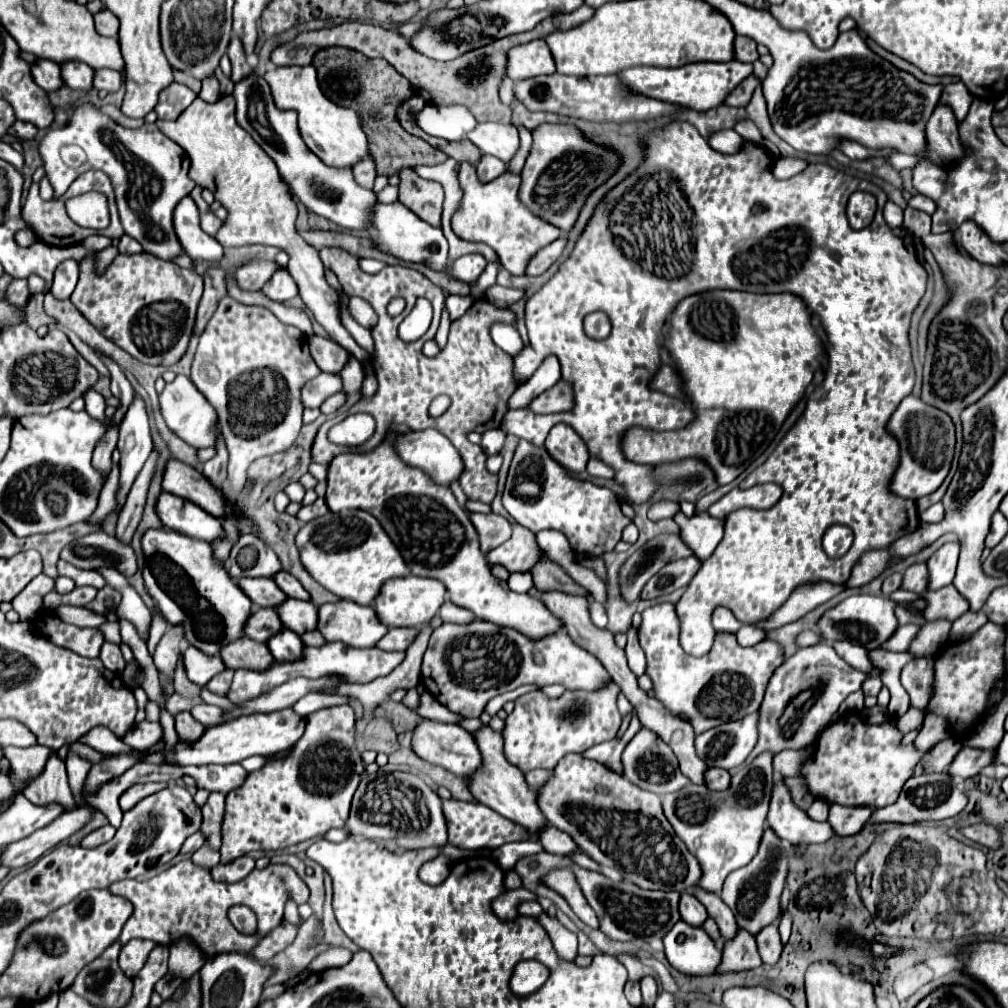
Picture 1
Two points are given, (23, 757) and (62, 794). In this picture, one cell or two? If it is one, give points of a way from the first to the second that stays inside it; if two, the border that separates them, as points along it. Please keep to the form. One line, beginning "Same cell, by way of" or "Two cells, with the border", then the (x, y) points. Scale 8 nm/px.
Two cells, with the border (23, 793), (25, 786), (28, 786), (31, 780), (41, 775), (49, 756), (54, 751)

